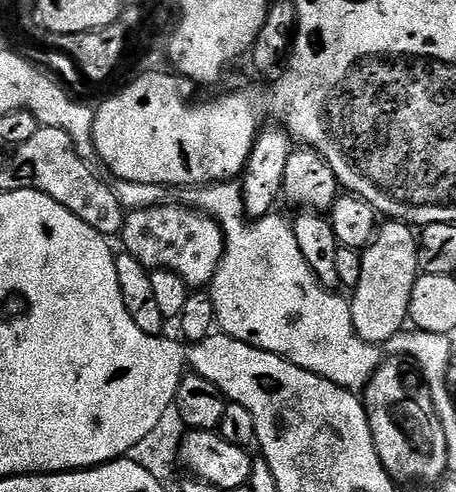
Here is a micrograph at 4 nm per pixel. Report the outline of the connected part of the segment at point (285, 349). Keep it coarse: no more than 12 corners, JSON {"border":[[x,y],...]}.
{"border":[[241,184],[194,190],[225,235],[220,334],[335,385],[366,387],[382,348],[315,277],[278,213]]}

